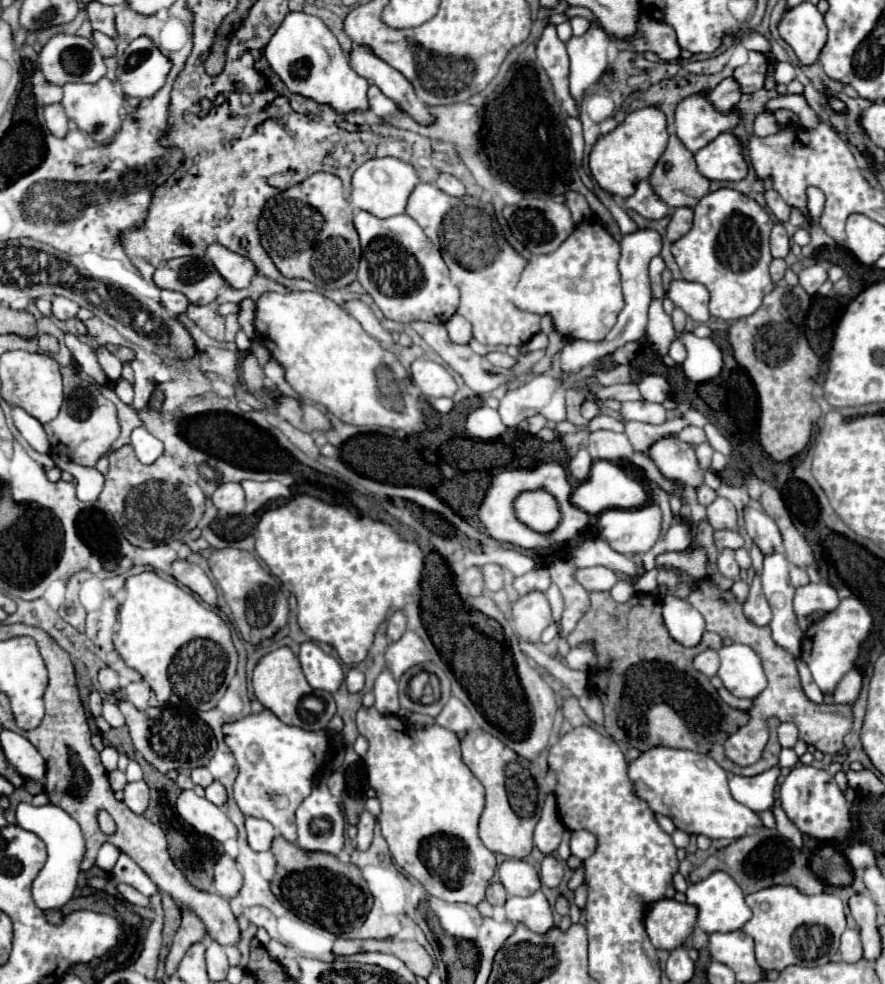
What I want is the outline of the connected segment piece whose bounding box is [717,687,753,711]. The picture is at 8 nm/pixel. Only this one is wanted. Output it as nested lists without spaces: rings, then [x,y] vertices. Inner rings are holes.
[[[719,687],[717,689],[717,693],[719,693],[719,697],[727,703],[727,705],[731,705],[731,707],[735,707],[735,709],[743,709],[743,711],[749,711],[751,709],[751,705],[753,705],[753,701],[747,701],[747,699],[737,699],[737,697],[733,697],[725,687]]]

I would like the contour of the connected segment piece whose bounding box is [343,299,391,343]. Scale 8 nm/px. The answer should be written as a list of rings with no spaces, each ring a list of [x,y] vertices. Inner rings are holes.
[[[349,299],[349,301],[345,301],[343,303],[343,309],[353,317],[353,319],[357,319],[359,323],[361,323],[361,327],[369,333],[369,335],[373,335],[375,339],[379,339],[379,341],[383,341],[385,343],[385,337],[391,337],[391,333],[389,331],[385,331],[383,327],[379,327],[379,319],[375,317],[375,313],[371,311],[371,307],[367,305],[367,303],[363,303],[361,299]]]

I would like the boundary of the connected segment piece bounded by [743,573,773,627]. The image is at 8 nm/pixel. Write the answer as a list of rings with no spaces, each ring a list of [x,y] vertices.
[[[755,573],[753,577],[753,583],[751,583],[751,589],[749,589],[749,597],[747,601],[743,603],[743,611],[745,611],[745,617],[755,623],[757,627],[765,627],[771,623],[771,607],[761,591],[761,575]]]

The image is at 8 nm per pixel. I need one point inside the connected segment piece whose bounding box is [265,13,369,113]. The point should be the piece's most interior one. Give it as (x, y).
(301, 37)

